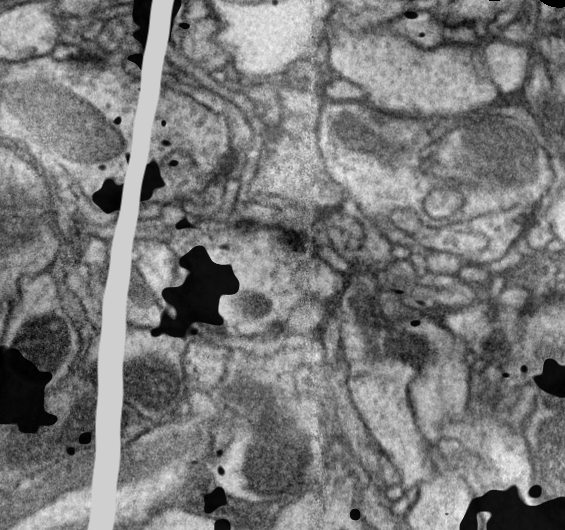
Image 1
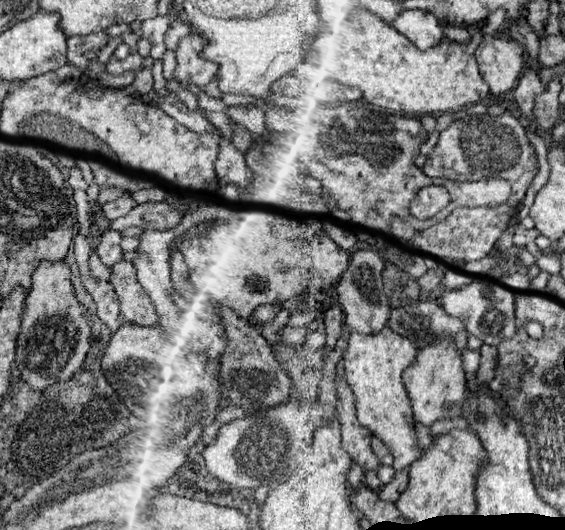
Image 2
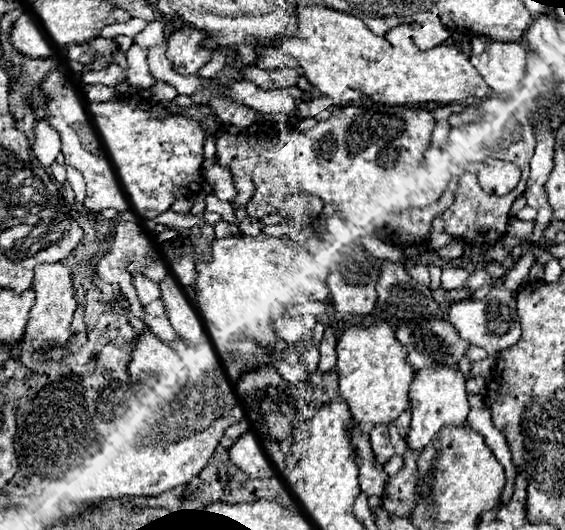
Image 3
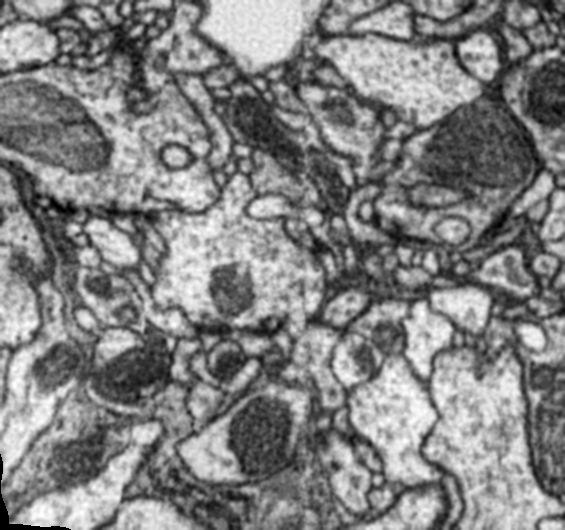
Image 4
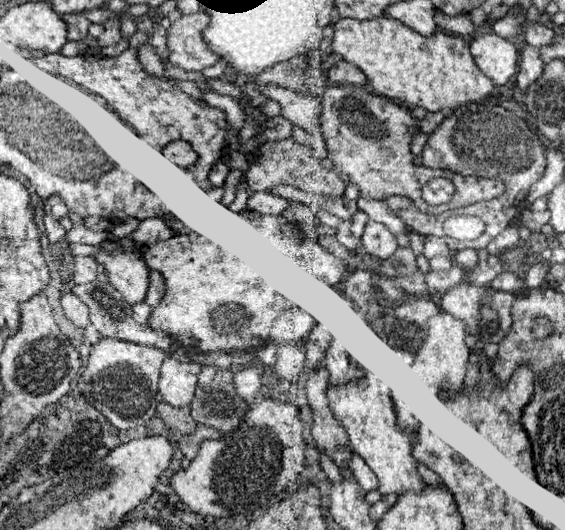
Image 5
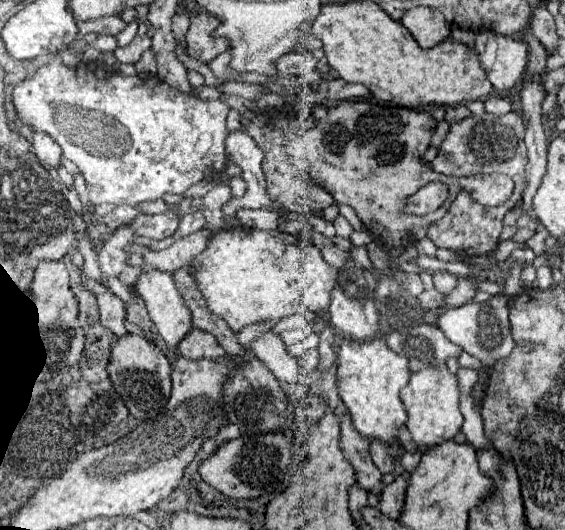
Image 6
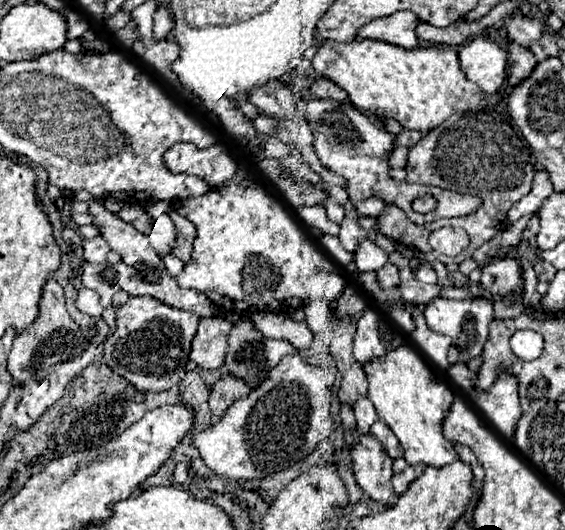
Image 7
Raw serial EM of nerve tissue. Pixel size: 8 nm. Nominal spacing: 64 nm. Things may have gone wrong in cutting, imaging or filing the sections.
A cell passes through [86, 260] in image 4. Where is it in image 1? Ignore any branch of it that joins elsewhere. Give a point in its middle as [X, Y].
[94, 254]

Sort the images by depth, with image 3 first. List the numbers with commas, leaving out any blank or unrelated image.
3, 6, 2, 1, 5, 7, 4

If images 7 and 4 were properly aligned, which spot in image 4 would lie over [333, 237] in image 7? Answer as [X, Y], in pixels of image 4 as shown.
[338, 226]

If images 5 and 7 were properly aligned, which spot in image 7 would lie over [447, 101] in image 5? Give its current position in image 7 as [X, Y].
[437, 111]

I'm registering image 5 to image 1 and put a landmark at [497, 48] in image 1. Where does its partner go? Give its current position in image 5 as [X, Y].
[493, 40]

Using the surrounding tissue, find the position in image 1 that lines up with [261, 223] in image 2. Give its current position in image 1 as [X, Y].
[262, 249]

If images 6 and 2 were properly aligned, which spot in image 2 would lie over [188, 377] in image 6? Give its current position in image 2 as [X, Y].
[192, 361]

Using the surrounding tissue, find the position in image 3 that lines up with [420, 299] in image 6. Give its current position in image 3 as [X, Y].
[424, 292]

